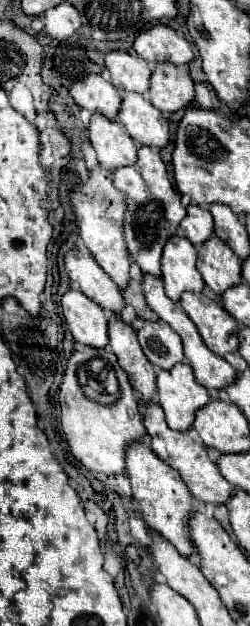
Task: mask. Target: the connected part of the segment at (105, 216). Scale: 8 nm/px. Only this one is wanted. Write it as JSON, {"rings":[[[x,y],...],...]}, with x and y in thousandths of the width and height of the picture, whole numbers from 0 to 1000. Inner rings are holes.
{"rings":[[[388,265],[356,275],[356,288],[340,294],[316,294],[300,307],[284,307],[284,319],[300,329],[300,345],[324,371],[332,393],[372,406],[380,419],[436,438],[436,444],[500,463],[516,450],[516,406],[508,390],[492,383],[492,345],[500,345],[500,316],[492,310],[452,297],[444,275]]]}

